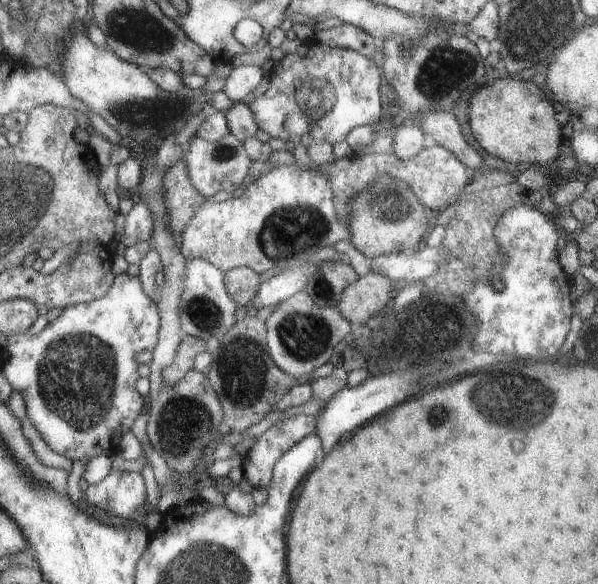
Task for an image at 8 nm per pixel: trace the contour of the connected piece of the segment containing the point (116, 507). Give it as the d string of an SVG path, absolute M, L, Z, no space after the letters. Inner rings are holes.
M111 471L110 475L100 483L89 485L83 494L84 500L90 507L98 505L110 513L116 513L118 517L130 517L146 501L146 481L139 472Z

